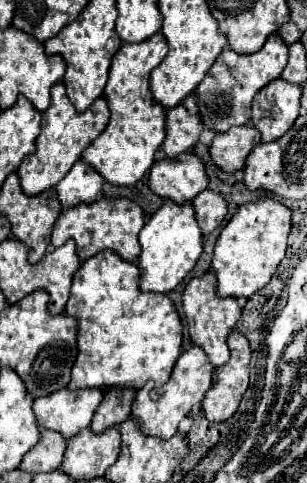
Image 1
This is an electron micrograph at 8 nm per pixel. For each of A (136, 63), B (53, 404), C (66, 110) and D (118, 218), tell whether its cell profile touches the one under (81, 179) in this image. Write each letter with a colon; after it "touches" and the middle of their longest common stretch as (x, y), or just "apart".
A: touches (93, 168)
B: apart
C: touches (67, 171)
D: touches (83, 203)

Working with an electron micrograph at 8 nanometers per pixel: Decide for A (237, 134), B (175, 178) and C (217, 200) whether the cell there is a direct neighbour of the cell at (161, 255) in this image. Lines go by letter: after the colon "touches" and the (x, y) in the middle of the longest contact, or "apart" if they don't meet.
A: apart
B: touches (176, 202)
C: touches (197, 220)

